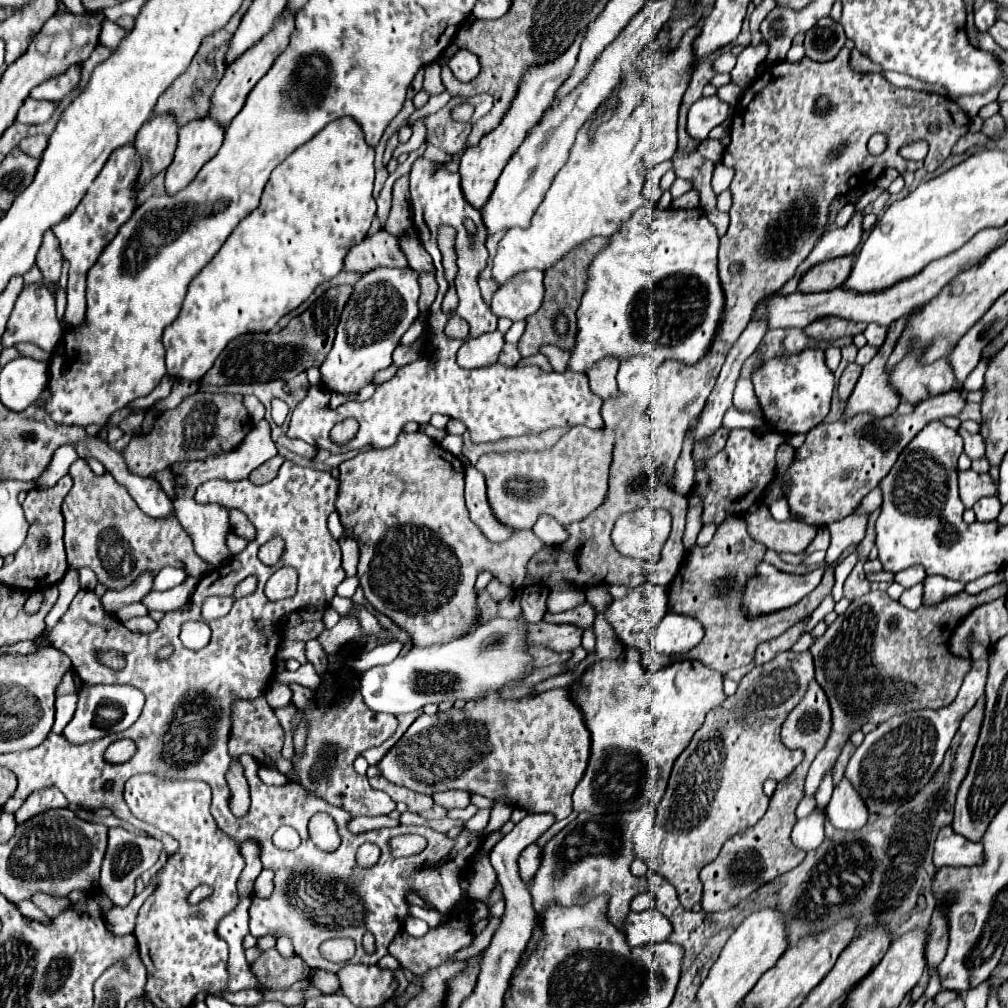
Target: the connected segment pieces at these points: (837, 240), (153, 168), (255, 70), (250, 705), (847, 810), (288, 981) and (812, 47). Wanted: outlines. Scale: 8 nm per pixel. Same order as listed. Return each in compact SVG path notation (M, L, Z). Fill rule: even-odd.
M855 212L849 220L847 226L843 228L831 228L827 230L821 240L817 242L817 246L813 248L813 252L809 254L809 258L801 264L801 268L797 270L797 276L791 278L783 288L781 288L781 294L787 294L787 292L793 292L797 288L797 282L801 278L803 272L807 272L811 266L815 266L817 262L823 262L823 260L829 260L829 258L837 258L841 254L849 254L857 248L857 244L861 242L861 236L863 236L863 212Z
M153 116L135 138L135 150L143 160L137 176L137 190L143 190L153 176L163 172L173 162L173 152L177 146L177 124L173 116Z
M283 12L283 14L277 18L273 30L271 30L265 38L261 38L261 42L257 42L251 50L247 50L245 54L241 54L241 58L237 58L237 62L233 62L233 64L227 66L225 76L221 78L221 82L219 82L217 88L215 88L215 94L213 94L213 98L211 98L211 110L209 110L209 116L211 116L213 120L217 120L217 122L221 124L221 128L225 128L225 126L237 116L237 112L243 108L247 94L249 94L249 92L253 90L253 86L267 74L267 70L273 66L275 58L287 48L289 36L291 36L293 30L295 30L293 16L291 16L289 12Z
M261 694L255 700L235 700L231 706L231 734L229 734L229 752L231 754L249 754L257 760L261 766L273 766L281 770L281 774L287 774L291 770L291 762L283 760L281 750L285 742L285 732L273 712L273 708L267 704L265 694Z
M843 778L833 790L825 816L837 830L859 830L867 824L869 812L857 790Z
M277 948L265 950L253 964L251 970L257 974L257 978L269 986L271 990L283 990L295 984L297 980L303 980L309 976L311 968L305 966L303 958L299 954L293 954L289 958L281 956Z
M821 18L811 30L805 32L805 52L809 58L815 58L819 62L833 60L837 52L845 44L845 32L841 30L841 24L833 18Z

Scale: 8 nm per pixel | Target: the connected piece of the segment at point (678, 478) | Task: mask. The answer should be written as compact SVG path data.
M686 436L681 456L679 456L675 465L673 480L671 480L671 486L681 494L687 494L687 490L693 486L693 478L695 478L695 466L693 466L692 458L693 446L691 436Z

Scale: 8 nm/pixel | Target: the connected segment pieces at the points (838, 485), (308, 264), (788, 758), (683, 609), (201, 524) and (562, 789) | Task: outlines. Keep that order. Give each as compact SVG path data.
M949 390L941 396L919 402L915 412L907 416L891 414L885 418L873 418L869 414L859 414L849 420L817 424L809 430L805 444L799 448L799 458L783 476L779 476L783 488L791 482L791 490L787 492L791 512L799 514L807 524L829 524L849 516L859 500L887 474L901 450L909 444L909 438L913 438L925 422L959 416L965 404L967 400L963 392Z
M351 116L331 122L281 162L263 190L261 204L237 224L215 258L193 278L179 318L165 328L167 376L199 382L229 340L247 332L269 332L281 316L307 300L319 284L337 276L347 252L363 242L375 218L373 180L373 148L365 142L361 126Z
M811 652L797 654L779 654L773 662L765 666L753 668L741 682L733 696L729 696L721 706L713 708L707 714L705 724L693 736L691 744L677 758L667 792L657 808L657 818L651 834L645 842L637 844L635 856L645 860L659 876L671 882L677 888L681 904L689 910L695 902L701 902L703 886L699 880L699 872L703 866L713 862L719 856L719 850L727 838L745 830L761 820L767 810L769 798L763 794L763 782L773 778L777 782L785 780L803 760L801 750L789 750L781 742L781 724L789 716L789 712L799 704L799 700L807 692L809 680L815 678L815 666Z
M731 514L723 520L723 524L717 528L713 540L707 546L695 544L693 550L687 552L679 574L671 582L671 586L677 586L677 592L669 592L669 612L699 620L703 624L705 636L693 650L689 650L687 654L677 654L675 660L699 660L721 674L747 666L753 660L757 644L777 638L781 632L793 626L793 622L799 622L801 618L809 616L825 598L825 594L831 592L835 564L825 570L821 584L795 606L763 616L747 616L743 612L745 586L749 578L755 574L759 562L763 562L765 550L765 546L761 546L747 534L745 518Z
M261 420L253 426L253 430L245 436L245 442L241 442L241 446L229 454L221 454L221 456L209 456L205 460L195 460L195 462L179 462L169 466L167 470L163 470L161 474L155 474L159 486L167 492L167 496L171 498L179 520L183 522L185 530L193 536L195 542L195 550L197 554L205 560L205 562L227 562L231 558L231 554L227 552L225 546L225 534L229 534L229 516L225 508L219 508L218 504L197 504L193 500L193 490L213 478L223 478L223 480L243 480L251 474L251 470L255 470L257 466L261 466L263 462L267 462L269 458L273 458L277 454L277 446L271 440L271 426L267 420Z
M569 688L547 690L521 700L503 700L499 692L489 692L483 698L469 700L463 708L451 708L433 716L421 714L403 738L381 758L377 768L389 782L413 792L491 792L491 800L507 798L509 804L527 812L549 812L555 814L557 820L563 820L573 812L571 794L583 778L589 760L589 742L589 730L583 724L583 714L577 712L577 706L569 700Z

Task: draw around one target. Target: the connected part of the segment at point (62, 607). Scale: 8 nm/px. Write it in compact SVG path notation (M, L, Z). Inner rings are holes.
M69 568L69 570L67 570L67 574L65 574L65 578L59 582L59 598L57 598L55 606L51 608L51 612L49 612L49 614L47 614L47 618L45 618L47 630L51 630L51 628L59 622L59 618L65 614L65 610L67 610L67 606L71 604L73 596L77 594L77 590L79 590L77 570Z

